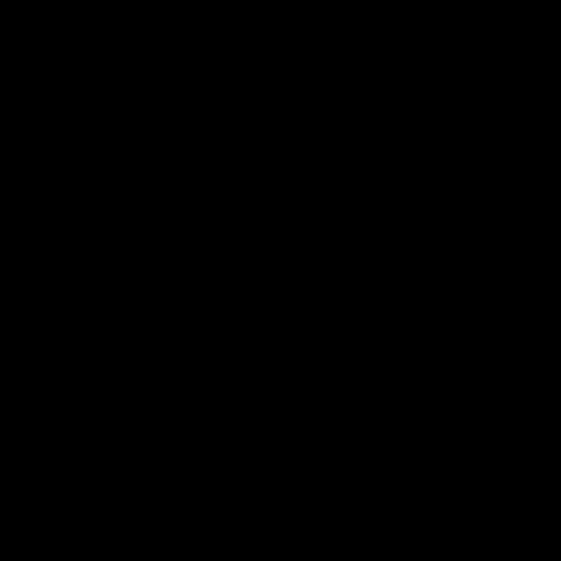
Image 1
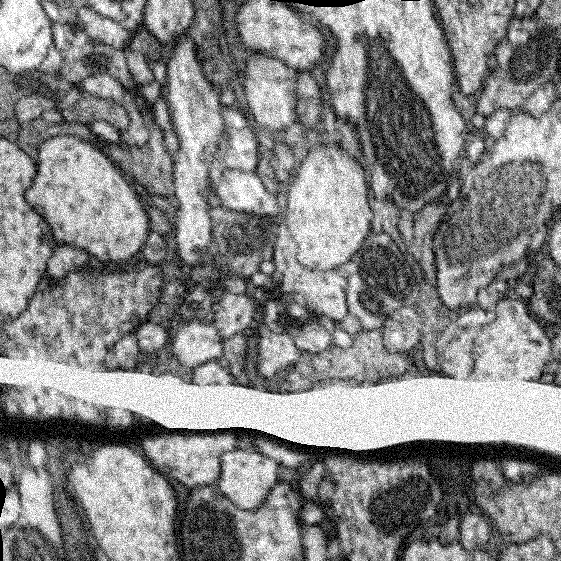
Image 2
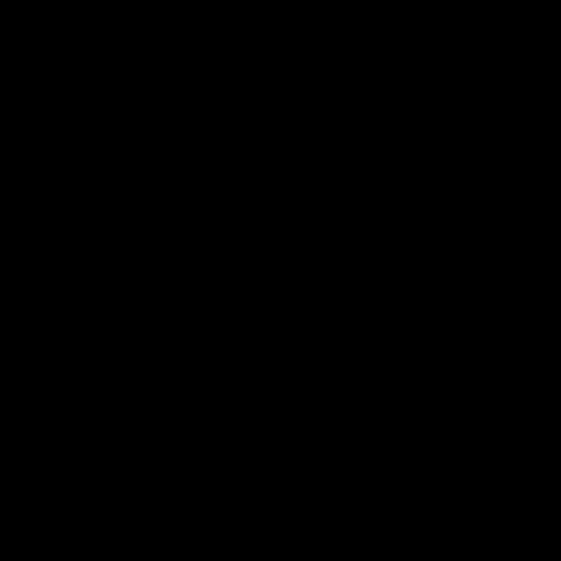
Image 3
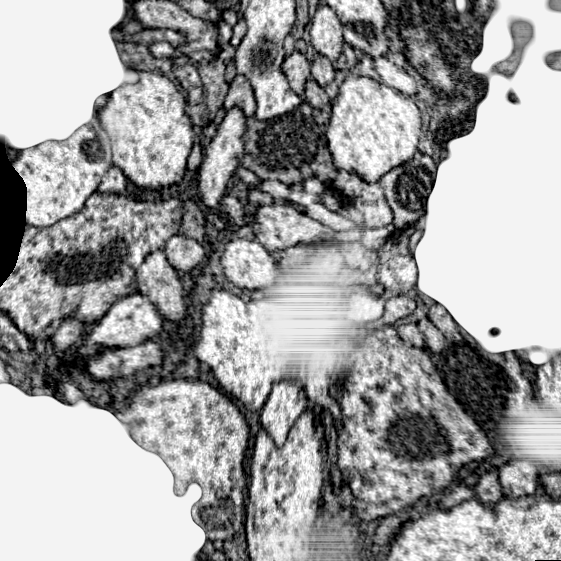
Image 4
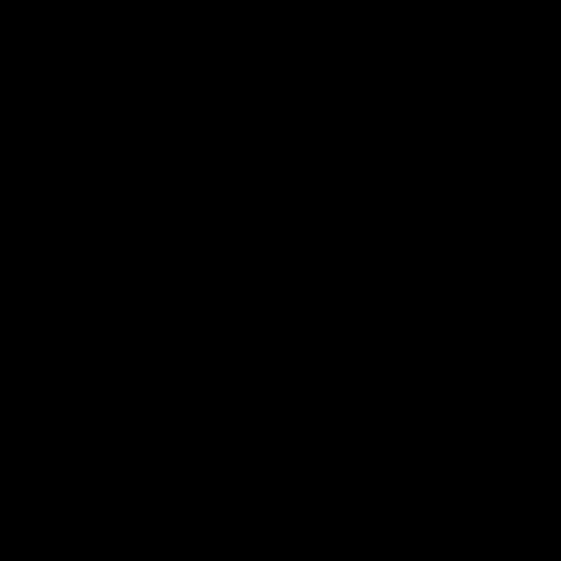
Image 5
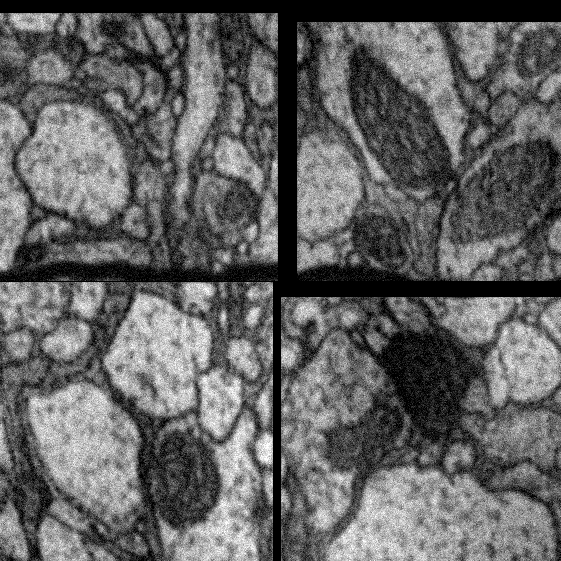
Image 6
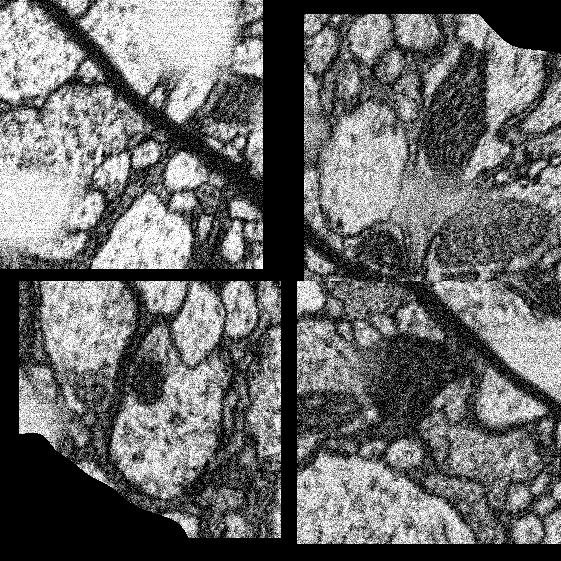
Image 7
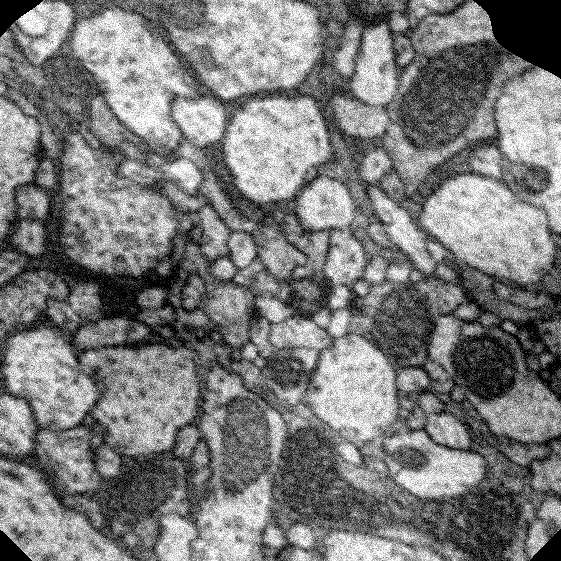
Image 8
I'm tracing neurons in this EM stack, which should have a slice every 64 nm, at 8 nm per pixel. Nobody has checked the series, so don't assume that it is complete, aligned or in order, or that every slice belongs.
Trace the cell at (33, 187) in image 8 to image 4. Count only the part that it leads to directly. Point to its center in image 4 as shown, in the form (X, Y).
(489, 493)

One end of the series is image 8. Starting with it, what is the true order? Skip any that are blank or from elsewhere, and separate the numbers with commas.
8, 4, 7, 2, 6

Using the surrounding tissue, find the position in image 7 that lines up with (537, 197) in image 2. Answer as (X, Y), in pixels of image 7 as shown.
(545, 232)

